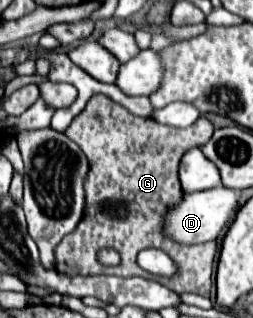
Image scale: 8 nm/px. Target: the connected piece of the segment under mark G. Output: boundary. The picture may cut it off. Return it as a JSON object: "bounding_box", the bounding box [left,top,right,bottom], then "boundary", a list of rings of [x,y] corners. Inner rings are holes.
{"bounding_box":[55,96,217,296],"boundary":[[[93,96],[85,110],[69,124],[65,134],[87,154],[89,174],[85,180],[85,214],[73,234],[67,234],[55,250],[55,268],[69,276],[141,276],[161,282],[169,290],[183,294],[193,292],[209,296],[211,274],[217,254],[217,242],[199,246],[179,246],[163,236],[163,214],[171,204],[183,196],[177,168],[185,150],[203,146],[213,136],[213,124],[199,118],[189,128],[173,128],[155,122],[153,118],[139,118],[129,114],[119,104],[105,96]],[[105,246],[121,254],[121,264],[107,268],[97,262],[97,252]],[[145,248],[159,248],[175,262],[177,272],[169,278],[155,276],[137,266],[137,254]]]}

